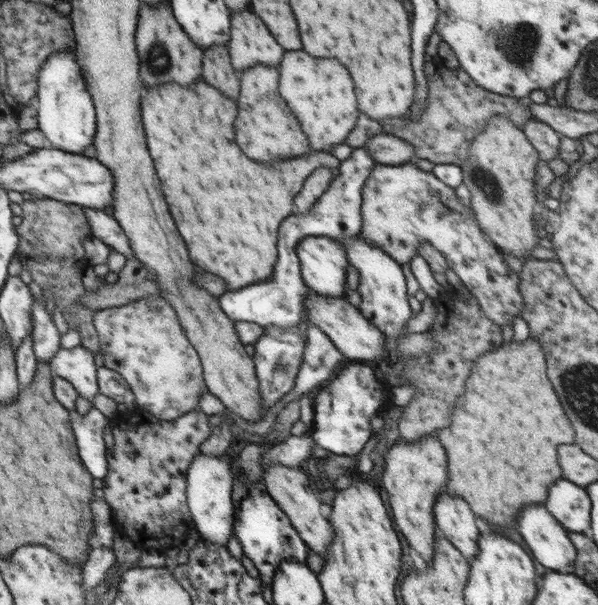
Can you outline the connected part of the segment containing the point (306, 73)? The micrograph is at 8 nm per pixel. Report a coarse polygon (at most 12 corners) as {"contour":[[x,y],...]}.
{"contour":[[287,51],[279,92],[311,149],[329,153],[357,119],[335,59]]}

